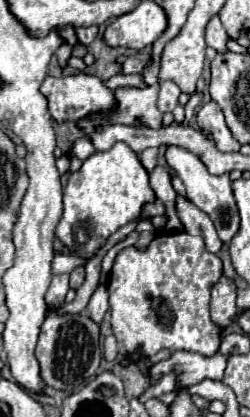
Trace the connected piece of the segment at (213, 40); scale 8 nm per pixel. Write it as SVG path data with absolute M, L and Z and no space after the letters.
M214 16L214 18L208 22L208 26L206 26L206 44L208 44L210 48L214 48L216 52L224 54L224 52L228 52L226 42L228 42L228 34L226 34L226 30L224 30L220 18Z

